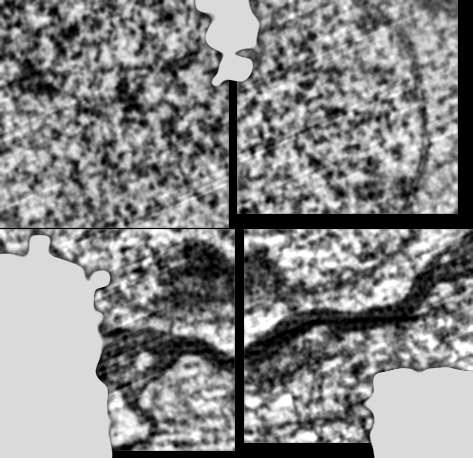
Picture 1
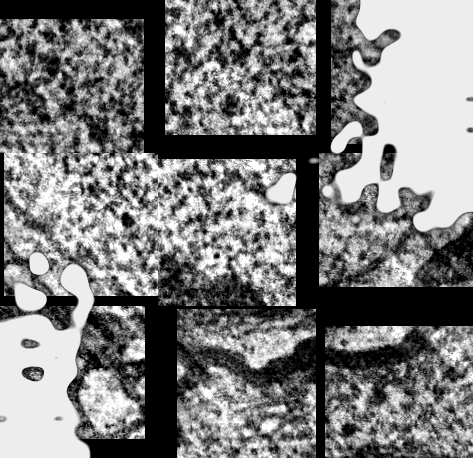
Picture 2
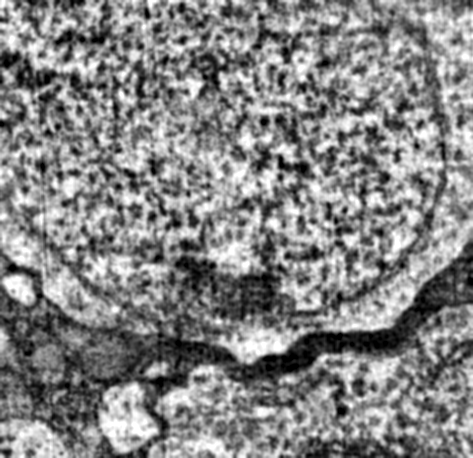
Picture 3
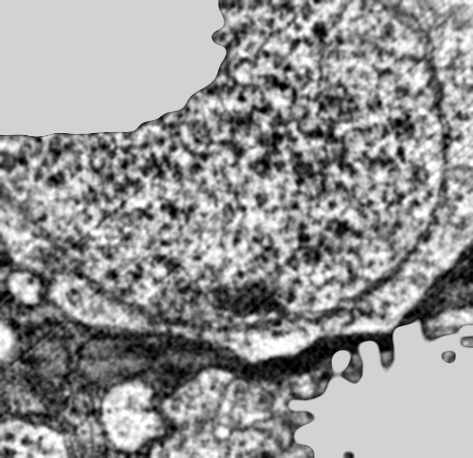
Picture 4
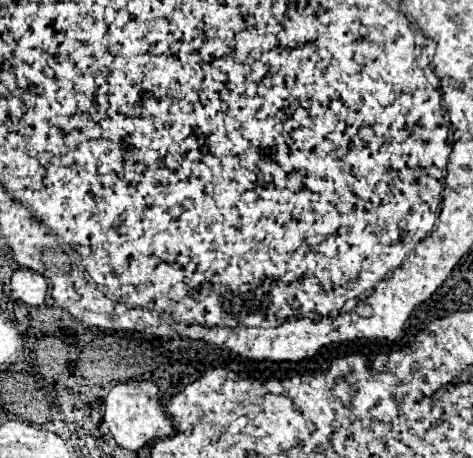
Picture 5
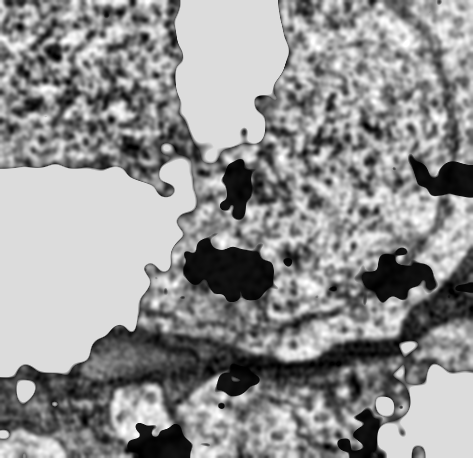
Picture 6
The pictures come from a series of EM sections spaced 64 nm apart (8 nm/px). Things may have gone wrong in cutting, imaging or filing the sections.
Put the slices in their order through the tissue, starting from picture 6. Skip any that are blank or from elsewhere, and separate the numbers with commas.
6, 5, 4, 3, 2, 1

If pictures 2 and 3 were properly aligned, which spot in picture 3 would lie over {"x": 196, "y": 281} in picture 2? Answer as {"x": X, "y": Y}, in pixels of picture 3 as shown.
{"x": 216, "y": 275}

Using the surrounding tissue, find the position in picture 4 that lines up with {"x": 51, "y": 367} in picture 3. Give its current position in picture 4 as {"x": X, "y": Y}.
{"x": 51, "y": 367}

